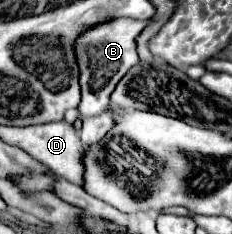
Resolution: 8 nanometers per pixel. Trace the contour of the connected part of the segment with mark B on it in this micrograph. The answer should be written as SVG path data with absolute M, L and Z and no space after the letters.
M115 17L103 23L97 23L89 29L85 29L75 39L75 59L79 65L79 83L81 83L81 103L79 103L79 119L101 115L109 107L109 95L113 93L115 85L121 81L121 77L137 65L139 53L137 53L137 37L141 31L151 23L151 19L137 21L129 17Z

